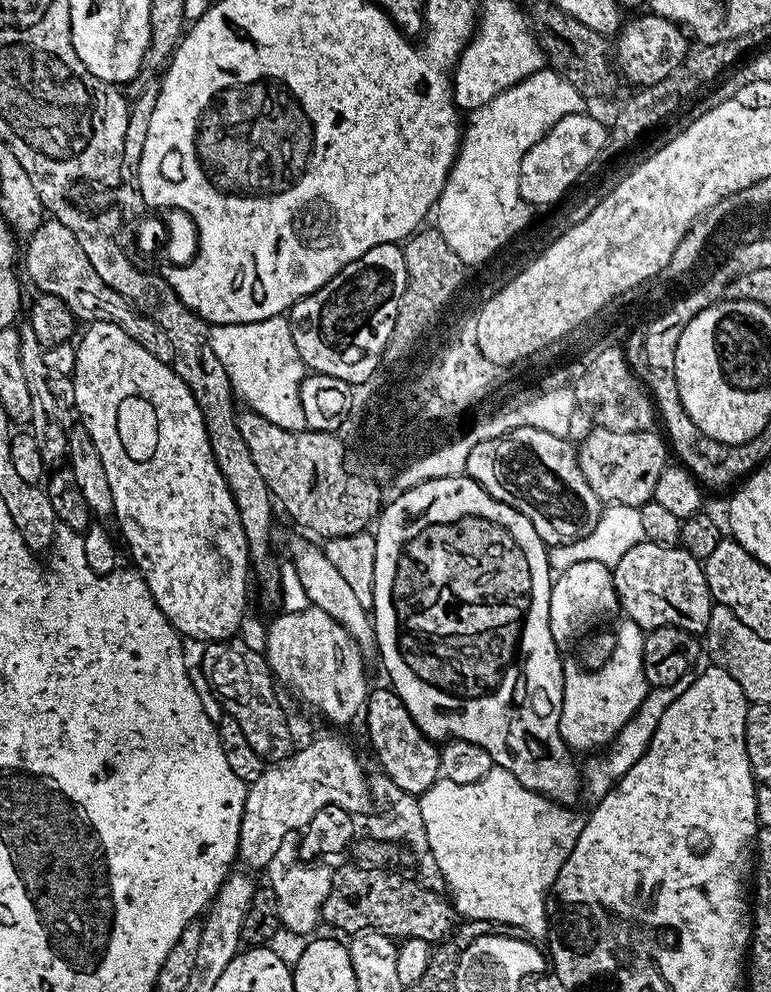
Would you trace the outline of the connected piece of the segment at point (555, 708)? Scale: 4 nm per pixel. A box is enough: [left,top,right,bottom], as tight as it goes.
[370,474,582,806]

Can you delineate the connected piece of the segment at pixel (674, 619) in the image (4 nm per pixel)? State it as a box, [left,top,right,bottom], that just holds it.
[612,542,713,634]

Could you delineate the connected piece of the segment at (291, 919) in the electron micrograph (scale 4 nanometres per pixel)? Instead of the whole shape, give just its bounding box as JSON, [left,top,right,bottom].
[267,838,333,932]

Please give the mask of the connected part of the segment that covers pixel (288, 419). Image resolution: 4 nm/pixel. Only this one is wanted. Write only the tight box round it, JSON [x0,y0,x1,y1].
[208,316,306,429]

